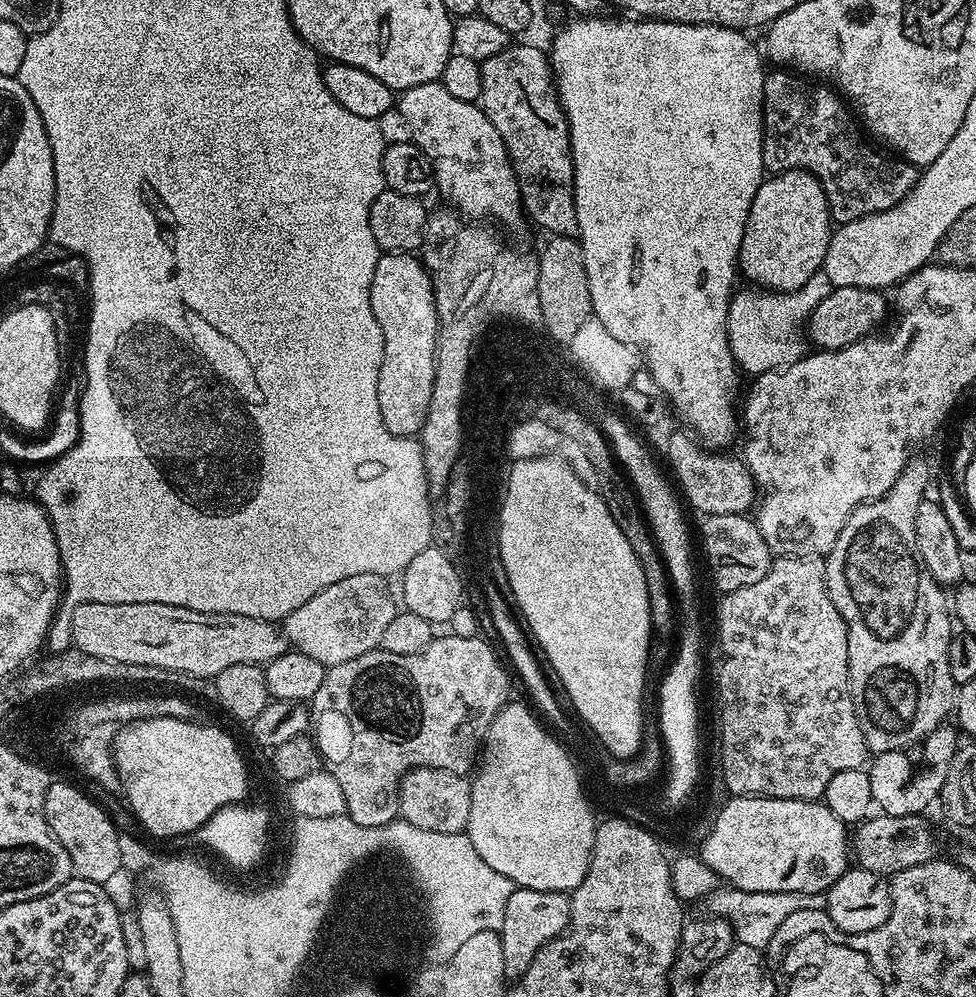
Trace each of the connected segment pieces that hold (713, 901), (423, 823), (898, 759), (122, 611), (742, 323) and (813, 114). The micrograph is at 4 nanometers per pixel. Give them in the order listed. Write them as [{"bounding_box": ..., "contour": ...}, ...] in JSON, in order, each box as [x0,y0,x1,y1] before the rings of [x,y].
[{"bounding_box":[707,886,826,949],"contour":[[[724,886],[712,893],[707,899],[711,915],[724,917],[732,924],[735,932],[735,943],[745,944],[751,948],[767,949],[768,943],[776,938],[778,926],[782,926],[790,914],[798,910],[825,910],[826,896],[823,892],[802,894],[801,892],[744,892],[741,888]]]},{"bounding_box":[400,768,472,834],"contour":[[[415,768],[413,772],[407,772],[404,779],[400,782],[400,816],[406,822],[410,822],[410,826],[418,826],[418,830],[430,830],[434,834],[458,834],[465,831],[470,822],[470,798],[471,798],[472,781],[467,775],[459,772],[451,772],[450,770],[438,770],[437,768]]]},{"bounding_box":[867,727,958,816],"contour":[[[948,727],[935,728],[911,754],[882,752],[871,761],[867,774],[872,802],[883,815],[920,816],[931,804],[933,807],[939,801],[942,782],[946,782],[946,770],[950,770],[952,755],[958,747],[957,729]]]},{"bounding_box":[71,602,290,680],"contour":[[[86,602],[71,609],[71,614],[72,642],[78,650],[112,663],[158,667],[166,671],[178,671],[184,675],[197,676],[198,679],[212,680],[218,674],[222,674],[222,670],[239,664],[266,665],[290,648],[288,637],[273,621],[250,618],[242,614],[199,612],[162,602],[130,602],[129,604]]]},{"bounding_box":[728,274,830,378],"contour":[[[817,274],[802,286],[799,292],[773,292],[771,290],[748,290],[752,292],[737,291],[732,301],[728,303],[728,345],[732,356],[736,359],[736,366],[741,373],[755,378],[772,372],[776,368],[785,368],[787,364],[793,364],[806,355],[806,328],[808,315],[826,298],[830,291],[828,279],[822,274]]]},{"bounding_box":[762,70,916,225],"contour":[[[788,70],[772,71],[764,77],[762,162],[765,173],[801,168],[818,178],[837,225],[885,212],[906,199],[908,191],[916,185],[915,164],[903,158],[883,156],[878,149],[871,148],[864,141],[865,133],[858,127],[853,113],[831,87],[805,82]]]}]

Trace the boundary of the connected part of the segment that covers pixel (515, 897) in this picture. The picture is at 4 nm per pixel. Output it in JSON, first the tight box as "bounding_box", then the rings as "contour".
{"bounding_box":[498,887,572,981],"contour":[[[513,887],[510,898],[506,898],[506,910],[502,910],[502,926],[498,929],[505,974],[509,981],[519,980],[541,946],[549,944],[555,936],[561,936],[567,930],[571,905],[572,898],[567,892]]]}

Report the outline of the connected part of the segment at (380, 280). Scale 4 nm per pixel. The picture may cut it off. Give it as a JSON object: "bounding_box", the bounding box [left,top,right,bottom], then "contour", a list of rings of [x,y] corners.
{"bounding_box":[370,252,440,437],"contour":[[[390,252],[381,255],[378,266],[374,266],[374,282],[370,282],[370,306],[374,318],[378,318],[378,326],[382,326],[384,349],[382,350],[382,370],[378,370],[378,410],[382,410],[382,422],[386,422],[386,430],[395,436],[419,437],[422,426],[426,422],[426,414],[430,410],[430,398],[434,390],[434,374],[436,373],[436,346],[440,339],[440,319],[436,313],[436,290],[434,276],[427,267],[424,268],[415,260],[416,256],[407,252]]]}

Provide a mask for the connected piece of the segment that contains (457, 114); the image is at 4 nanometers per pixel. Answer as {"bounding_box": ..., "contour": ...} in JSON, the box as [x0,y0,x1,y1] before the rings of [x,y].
{"bounding_box":[398,82,526,232],"contour":[[[437,82],[407,88],[399,93],[398,107],[406,126],[412,131],[411,143],[418,145],[432,164],[435,191],[452,208],[457,208],[472,222],[493,220],[516,232],[526,224],[526,213],[520,203],[518,178],[512,169],[502,134],[486,118],[479,103],[454,98]]]}

